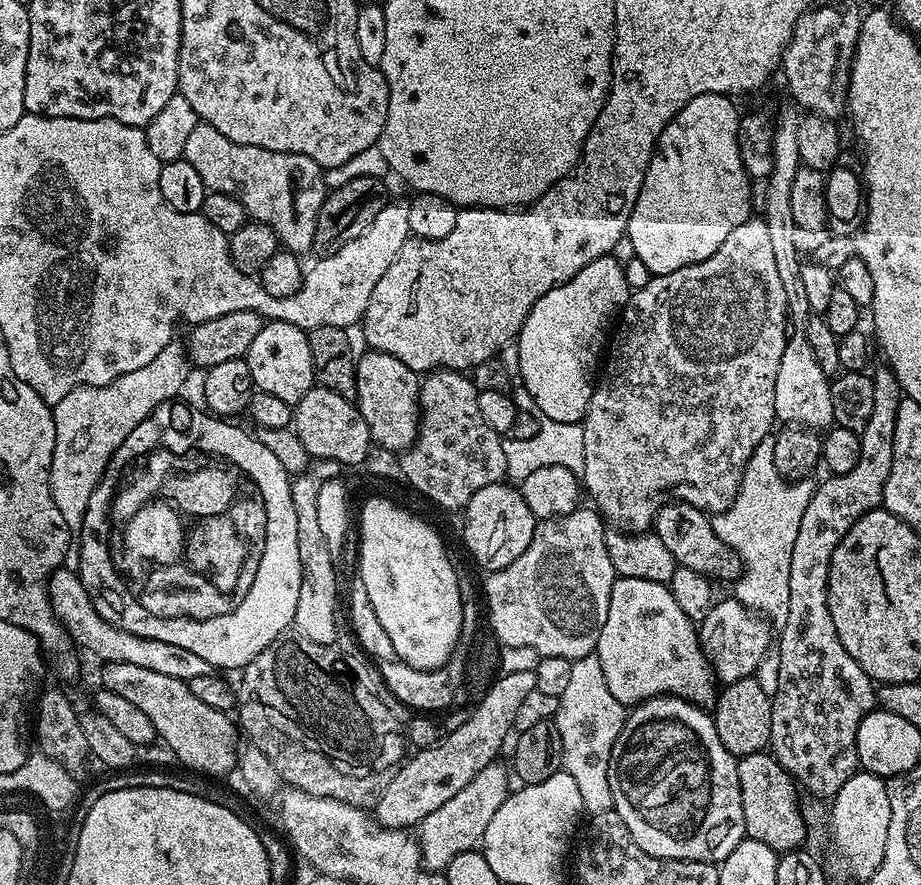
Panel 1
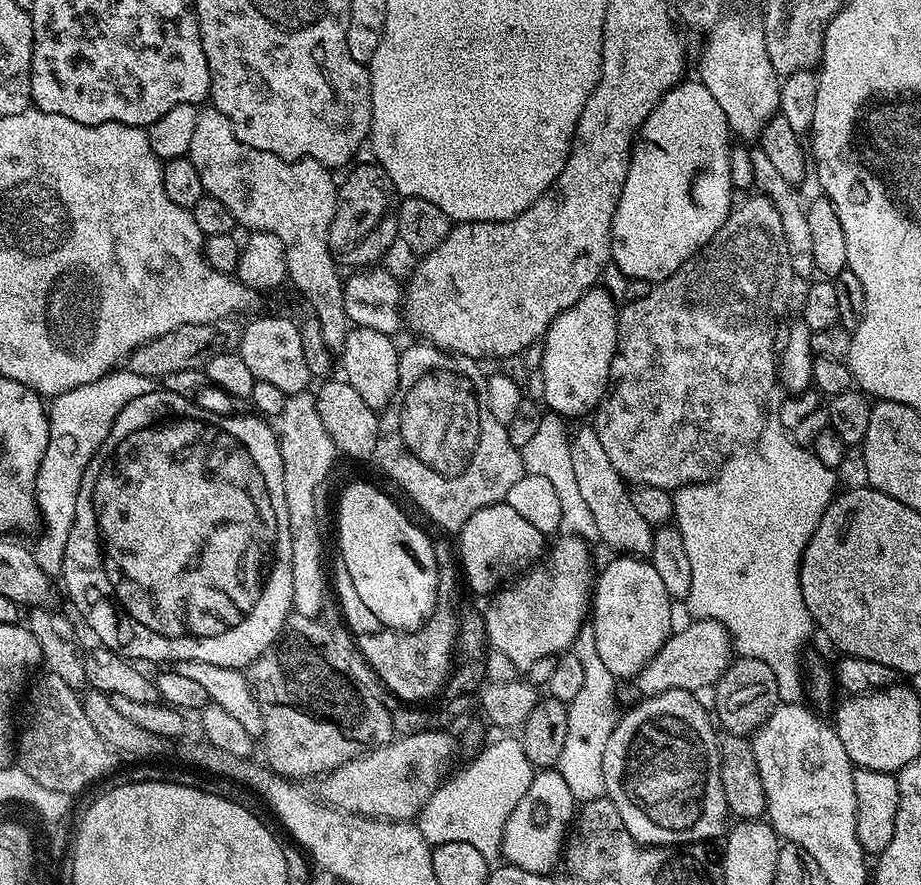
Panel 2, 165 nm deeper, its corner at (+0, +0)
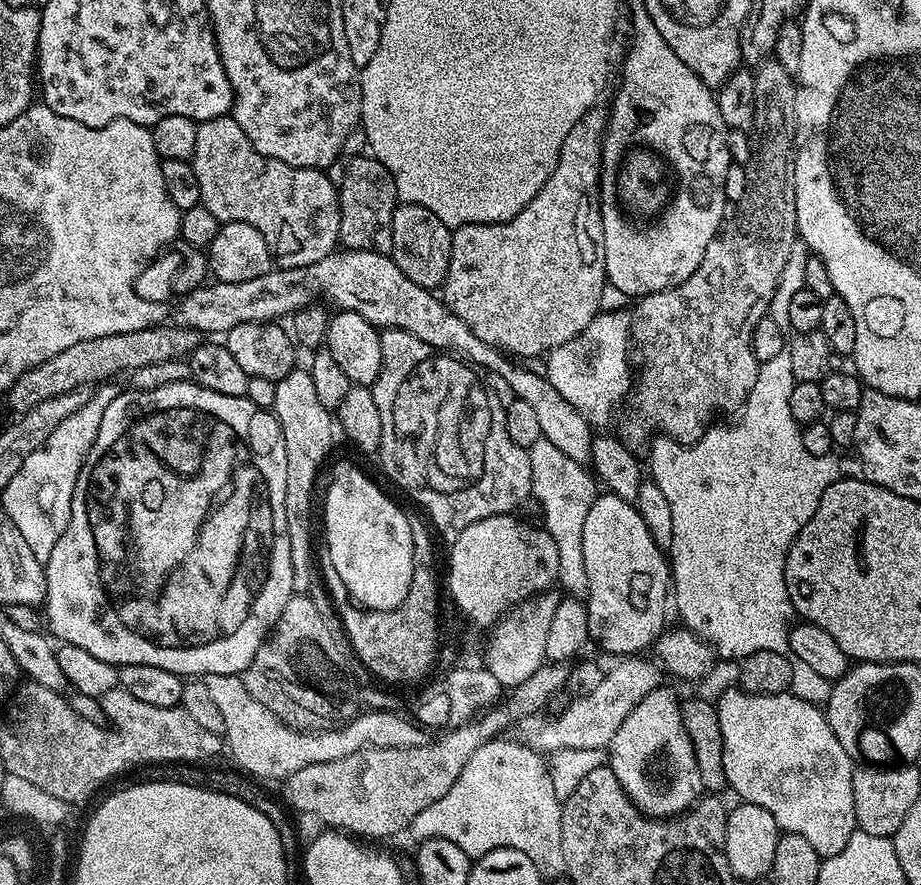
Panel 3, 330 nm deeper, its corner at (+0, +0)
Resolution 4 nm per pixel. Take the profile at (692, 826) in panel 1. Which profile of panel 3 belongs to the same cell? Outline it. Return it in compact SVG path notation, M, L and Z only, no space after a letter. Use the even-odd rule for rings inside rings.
M667 686L655 688L618 726L610 745L610 767L618 778L622 790L632 801L637 813L648 818L675 818L691 809L701 799L705 791L702 774L698 772L698 762L694 754L691 738L684 729L684 719L680 713L681 701Z

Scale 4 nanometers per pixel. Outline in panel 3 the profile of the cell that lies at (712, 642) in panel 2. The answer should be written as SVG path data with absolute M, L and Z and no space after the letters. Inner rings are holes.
M620 658L616 665L605 671L602 682L594 690L584 695L577 695L560 715L537 714L520 721L519 739L529 748L541 754L551 754L562 750L604 750L609 747L622 722L655 688L661 687L661 669L644 658Z

